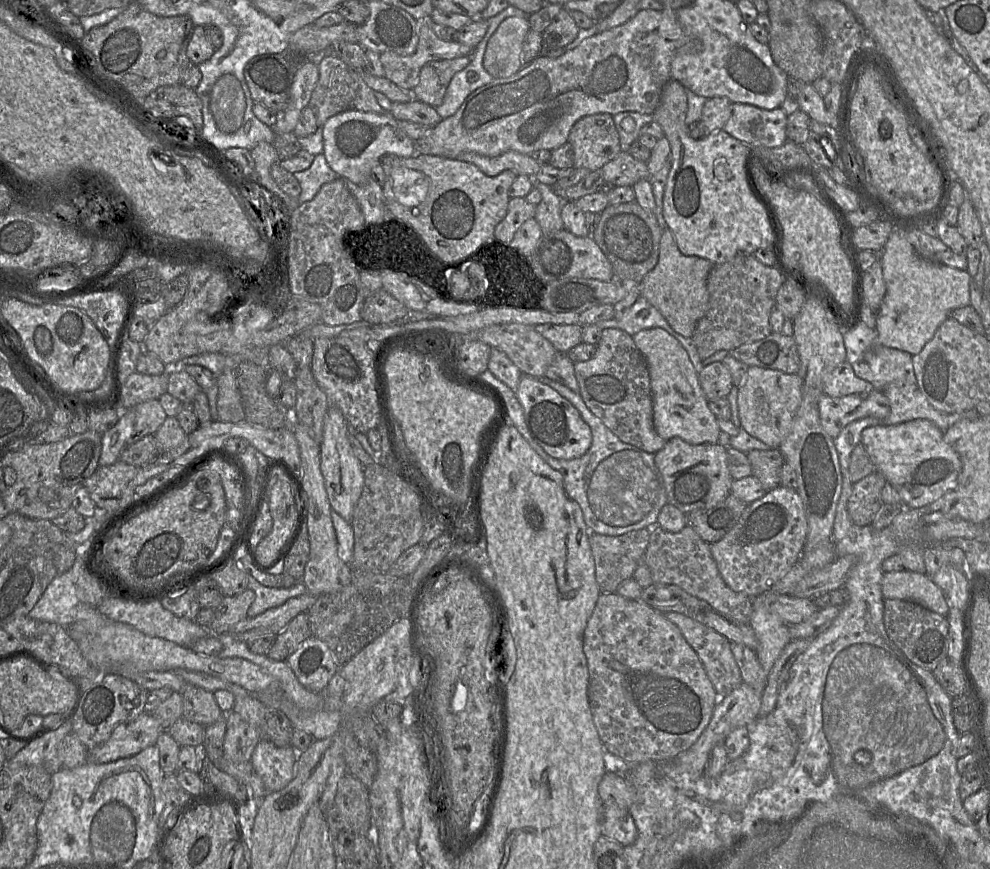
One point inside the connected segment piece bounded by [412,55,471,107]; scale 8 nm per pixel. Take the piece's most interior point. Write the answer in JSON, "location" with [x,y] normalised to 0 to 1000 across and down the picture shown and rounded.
{"location":[438,89]}

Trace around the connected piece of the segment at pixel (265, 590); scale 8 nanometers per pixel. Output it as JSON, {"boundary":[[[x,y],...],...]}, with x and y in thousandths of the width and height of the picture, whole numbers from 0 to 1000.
{"boundary":[[[249,661],[251,678],[258,682],[258,690],[249,703],[251,711],[258,710],[267,703],[285,696],[291,689],[311,681],[306,669],[301,669],[292,677],[275,677],[263,672],[253,661]]]}

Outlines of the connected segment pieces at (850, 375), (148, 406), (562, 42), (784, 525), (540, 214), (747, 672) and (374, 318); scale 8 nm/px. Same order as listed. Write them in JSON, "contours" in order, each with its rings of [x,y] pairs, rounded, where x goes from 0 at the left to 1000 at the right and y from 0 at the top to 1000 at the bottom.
{"contours":[[[[859,418],[847,419],[835,434],[832,442],[832,453],[839,458],[848,458],[862,452],[874,452],[883,448],[882,443],[866,434]]],[[[159,459],[137,466],[135,473],[135,493],[128,506],[128,512],[134,511],[148,501],[156,501],[169,481],[165,468]]],[[[569,8],[547,37],[549,56],[560,58],[571,54],[583,43],[586,32],[575,13]]],[[[787,558],[786,560],[780,563],[779,565],[776,565],[772,570],[772,572],[757,580],[752,590],[749,591],[748,596],[746,597],[746,600],[741,604],[741,606],[729,620],[722,625],[717,626],[717,633],[724,649],[725,656],[733,673],[742,681],[751,682],[759,687],[764,687],[778,679],[805,648],[812,632],[815,613],[816,601],[814,596],[814,590],[811,582],[811,578],[805,564]]],[[[539,208],[539,214],[545,220],[547,229],[541,237],[540,252],[548,268],[570,264],[567,250],[569,229],[561,217],[551,211]]],[[[738,740],[738,748],[747,769],[751,785],[771,797],[777,776],[770,769],[764,750],[745,740]]],[[[388,333],[368,344],[365,367],[377,373],[395,372],[408,365],[413,357]]]]}

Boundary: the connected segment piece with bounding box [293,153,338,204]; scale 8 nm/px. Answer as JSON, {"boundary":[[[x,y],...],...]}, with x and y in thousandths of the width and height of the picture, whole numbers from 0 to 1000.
{"boundary":[[[326,176],[317,181],[311,194],[296,200],[304,214],[304,222],[301,226],[303,235],[315,230],[327,212],[341,204],[331,190]]]}

